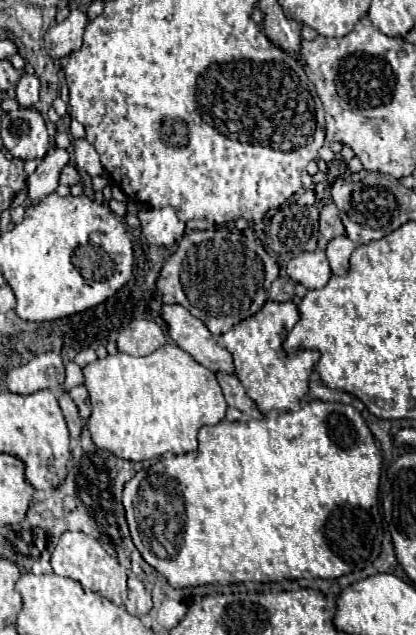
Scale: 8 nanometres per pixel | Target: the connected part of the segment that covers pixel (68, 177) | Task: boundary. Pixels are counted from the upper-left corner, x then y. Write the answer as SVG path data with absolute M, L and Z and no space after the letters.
M66 165L66 167L62 169L62 173L60 173L60 183L68 185L68 187L80 183L80 173L78 173L78 169L76 169L74 165Z

